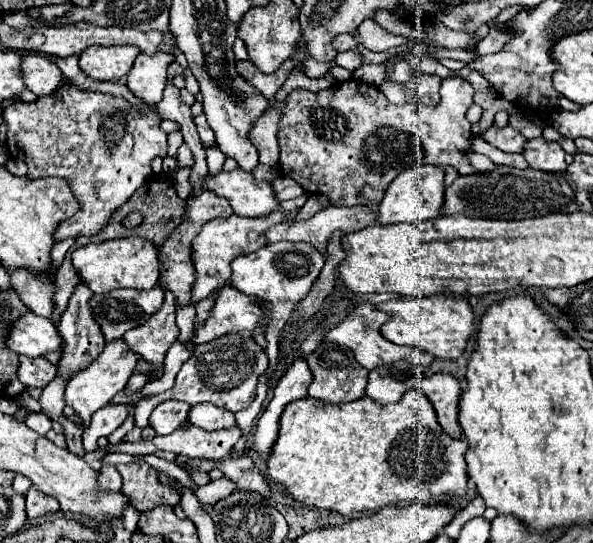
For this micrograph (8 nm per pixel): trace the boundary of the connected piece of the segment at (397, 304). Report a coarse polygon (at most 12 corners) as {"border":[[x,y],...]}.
{"border":[[449,295],[381,303],[395,345],[459,359],[473,337],[469,301]]}

